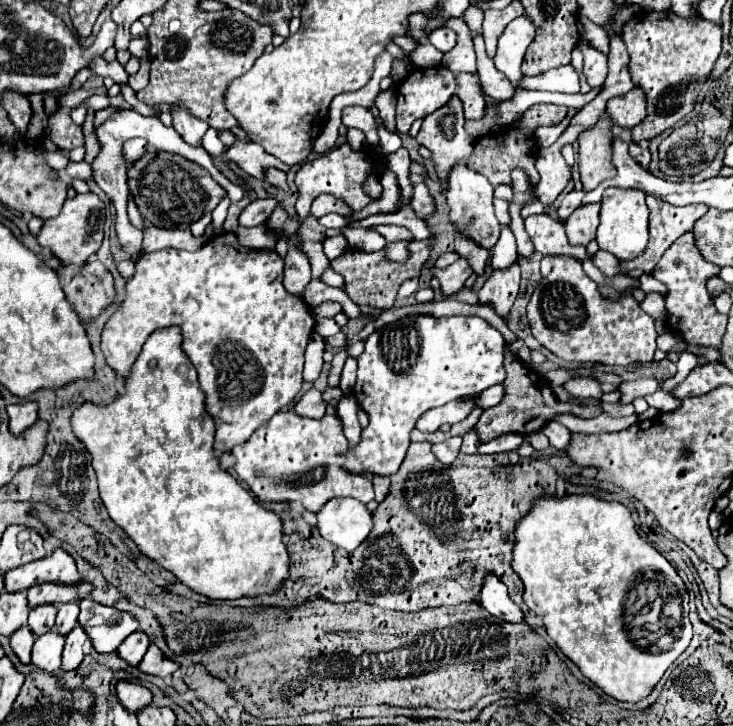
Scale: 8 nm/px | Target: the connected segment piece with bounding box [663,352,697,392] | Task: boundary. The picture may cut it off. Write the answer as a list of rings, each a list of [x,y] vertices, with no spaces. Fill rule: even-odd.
[[[683,352],[683,354],[679,356],[679,362],[677,362],[677,374],[675,374],[673,378],[665,380],[663,390],[665,390],[665,392],[669,392],[675,384],[679,384],[681,380],[685,380],[685,376],[687,376],[695,366],[697,366],[697,356],[689,354],[689,352]]]

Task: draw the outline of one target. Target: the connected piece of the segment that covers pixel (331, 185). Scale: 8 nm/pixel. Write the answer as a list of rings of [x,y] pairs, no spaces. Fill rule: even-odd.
[[[343,144],[339,148],[333,148],[331,152],[315,158],[313,162],[305,162],[297,176],[295,176],[295,184],[299,188],[299,200],[297,200],[297,214],[299,218],[307,218],[309,216],[309,208],[311,202],[319,196],[319,194],[331,194],[335,198],[341,198],[345,204],[349,204],[355,210],[365,208],[371,198],[363,192],[363,182],[369,174],[373,174],[375,170],[375,156],[371,154],[371,150],[361,150],[361,152],[353,152],[349,144]]]

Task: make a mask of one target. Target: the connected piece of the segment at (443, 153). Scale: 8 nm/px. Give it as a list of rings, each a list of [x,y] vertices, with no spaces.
[[[453,96],[449,100],[449,104],[445,104],[443,108],[439,108],[439,112],[433,112],[431,116],[427,116],[423,120],[421,132],[417,136],[417,142],[425,148],[431,150],[431,158],[439,176],[439,184],[441,184],[441,192],[445,194],[447,190],[447,176],[453,170],[453,166],[457,166],[459,162],[465,162],[469,158],[469,154],[473,152],[473,140],[467,140],[467,132],[463,128],[465,118],[463,118],[463,104],[457,96]]]

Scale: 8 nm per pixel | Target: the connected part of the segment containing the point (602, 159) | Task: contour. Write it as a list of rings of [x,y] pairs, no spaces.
[[[605,114],[593,128],[585,130],[579,136],[579,172],[581,172],[581,182],[583,182],[583,190],[595,190],[603,180],[613,178],[615,176],[615,168],[611,168],[611,118]]]

